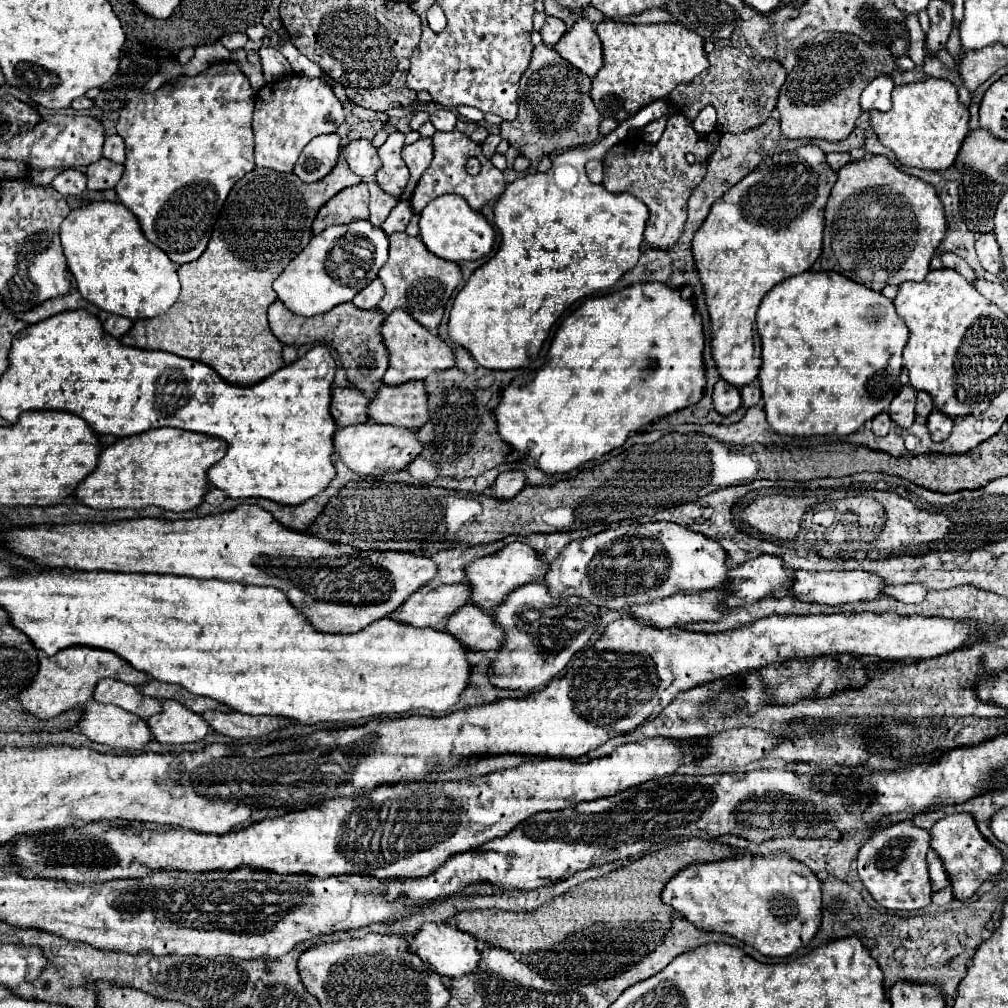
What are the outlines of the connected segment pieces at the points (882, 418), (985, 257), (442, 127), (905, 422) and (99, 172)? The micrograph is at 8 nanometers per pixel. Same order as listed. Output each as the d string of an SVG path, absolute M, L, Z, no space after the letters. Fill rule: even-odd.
M881 413L879 417L875 417L873 421L871 421L871 429L873 429L873 433L875 435L879 435L879 437L885 437L887 433L889 433L889 429L891 429L891 417L887 415L887 413Z
M985 233L977 239L975 243L975 249L977 249L977 255L979 255L979 261L981 265L997 275L1001 271L1001 251L999 251L999 245L995 241L995 235L993 233Z
M437 109L431 113L431 123L435 125L437 131L453 131L457 117L451 109Z
M905 385L899 395L891 401L889 407L889 415L893 417L893 421L899 427L911 427L911 423L915 421L915 389L911 385Z
M99 159L87 167L87 179L89 179L87 189L91 191L113 189L119 183L121 175L123 175L123 165L117 165L109 159Z

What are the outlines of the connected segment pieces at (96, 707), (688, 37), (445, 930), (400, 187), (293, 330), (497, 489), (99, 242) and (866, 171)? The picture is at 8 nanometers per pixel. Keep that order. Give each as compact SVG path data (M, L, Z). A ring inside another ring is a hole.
M97 701L83 707L77 727L91 741L119 749L143 749L151 741L151 731L141 717Z
M601 21L597 33L603 41L603 67L591 79L591 99L601 117L629 119L641 107L667 97L679 83L689 83L709 67L703 39L679 23L633 25Z
M427 923L419 927L413 941L409 943L409 949L413 949L413 953L419 955L423 963L429 963L435 973L445 975L445 977L467 975L479 965L479 959L481 959L479 949L477 949L477 939L471 937L469 933L459 931L457 927L449 923Z
M391 133L387 141L379 147L379 155L383 161L383 167L375 175L377 185L391 197L401 197L407 183L409 183L409 169L401 157L401 151L405 147L405 135L403 133Z
M275 301L269 307L269 327L281 343L285 345L303 345L303 343L331 345L337 351L339 361L343 361L345 365L347 379L351 381L351 385L355 385L361 391L377 391L379 385L383 383L383 375L389 365L387 347L383 345L383 335L379 333L379 325L385 317L387 315L381 309L363 311L355 307L353 303L337 305L335 309L331 309L331 313L323 313L313 319L305 319L305 317L291 313L281 301Z
M507 471L501 473L493 485L493 489L489 493L493 493L493 497L497 499L511 499L515 497L523 487L525 487L525 473L523 471Z
M95 201L73 209L61 225L61 243L79 293L103 311L151 319L165 313L179 297L175 263L145 239L137 217L121 203Z
M871 155L843 165L825 207L821 267L845 271L845 277L873 291L905 281L923 281L929 261L945 239L943 203L933 185L907 175L885 155ZM845 257L845 265L843 259Z

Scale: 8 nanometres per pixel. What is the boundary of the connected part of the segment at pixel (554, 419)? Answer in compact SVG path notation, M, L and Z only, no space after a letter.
M639 283L639 285L629 285L621 291L615 293L607 293L601 297L591 297L587 301L583 301L569 317L563 319L561 327L555 333L555 339L551 343L549 349L549 361L545 367L525 373L521 377L517 377L515 381L511 381L511 385L503 391L501 403L495 409L495 417L497 417L497 427L499 427L499 435L503 437L503 441L507 441L515 451L527 451L527 459L529 463L541 467L545 473L553 475L553 473L567 473L573 471L575 467L599 459L605 453L621 447L627 437L631 433L637 433L643 425L653 423L657 419L663 419L671 413L677 413L685 407L691 407L695 403L699 403L703 399L703 391L707 385L707 377L705 377L705 363L703 363L703 349L705 349L705 335L703 335L703 319L697 313L693 301L683 299L679 289L671 289L669 285L659 285L659 283Z

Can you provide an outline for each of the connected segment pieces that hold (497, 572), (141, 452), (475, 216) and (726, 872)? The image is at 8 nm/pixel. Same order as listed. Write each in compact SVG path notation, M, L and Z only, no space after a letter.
M509 543L501 551L483 557L479 561L473 561L471 565L465 565L465 577L467 585L471 585L471 605L481 605L485 613L491 613L491 607L499 605L513 589L525 583L537 583L543 581L545 571L549 565L529 547L523 543Z
M159 427L159 429L149 429L141 435L131 435L125 439L117 439L111 447L105 447L99 457L99 467L95 473L83 481L75 493L75 497L101 511L109 509L143 509L149 505L167 509L167 511L191 511L197 509L205 493L209 491L209 481L207 481L207 471L213 467L217 461L225 457L227 443L219 437L211 435L201 435L201 433L191 433L191 431L179 431L173 427Z
M441 195L439 199L433 199L421 211L419 227L421 227L421 239L425 247L437 257L443 257L455 263L487 257L495 245L493 225L479 211L471 209L467 201L463 201L463 197L459 195Z
M743 853L713 863L695 863L681 869L661 891L661 901L679 911L691 925L703 931L727 933L745 945L751 945L767 957L787 957L805 947L821 925L821 883L807 865L795 861L787 853L751 855Z

